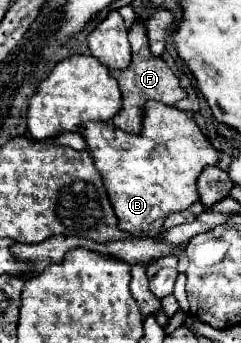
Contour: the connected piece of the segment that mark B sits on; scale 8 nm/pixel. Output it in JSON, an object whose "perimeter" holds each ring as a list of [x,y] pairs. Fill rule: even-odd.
{"perimeter":[[[148,100],[142,116],[142,132],[128,134],[118,130],[110,122],[80,124],[80,134],[88,144],[88,152],[94,154],[94,166],[104,180],[104,188],[118,216],[118,228],[132,236],[156,236],[162,230],[164,218],[174,210],[186,210],[198,198],[196,180],[204,166],[218,162],[216,148],[200,132],[192,116],[176,106],[166,106],[156,100]]]}

